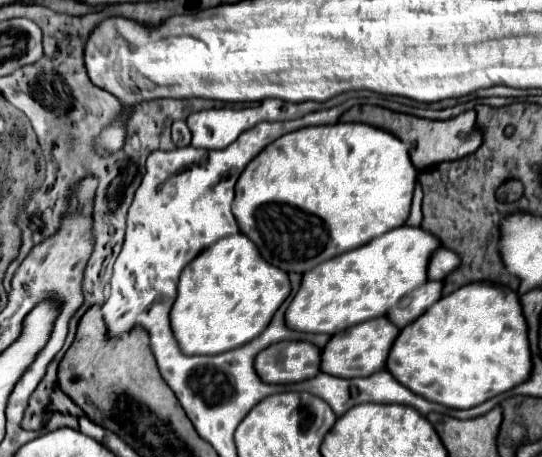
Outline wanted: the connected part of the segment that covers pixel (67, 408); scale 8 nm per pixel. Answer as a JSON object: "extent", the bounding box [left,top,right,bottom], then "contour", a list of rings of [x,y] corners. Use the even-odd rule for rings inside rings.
{"extent":[49,388,83,416],"contour":[[[59,388],[53,392],[51,398],[53,398],[53,402],[51,402],[49,410],[59,410],[63,414],[73,414],[73,416],[83,416],[83,410],[71,398],[67,398],[63,392],[59,392]]]}

